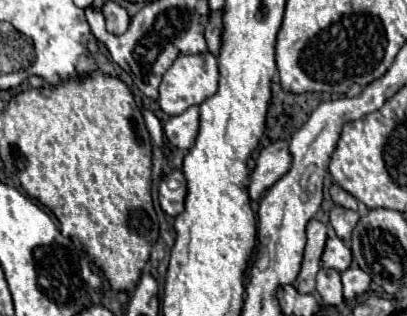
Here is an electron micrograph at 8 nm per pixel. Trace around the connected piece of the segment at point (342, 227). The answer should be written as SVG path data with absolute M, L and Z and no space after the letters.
M333 206L333 210L331 210L331 220L329 220L329 222L331 222L335 234L337 234L341 240L349 242L349 240L351 240L351 232L353 232L357 220L359 220L359 214L357 214L357 212L347 210L347 208L343 208L343 206Z

